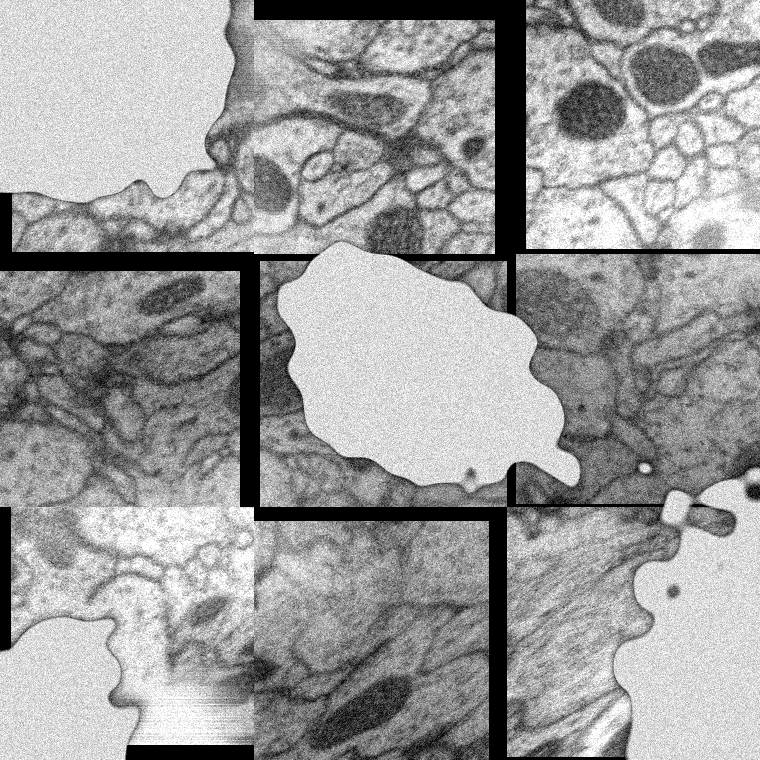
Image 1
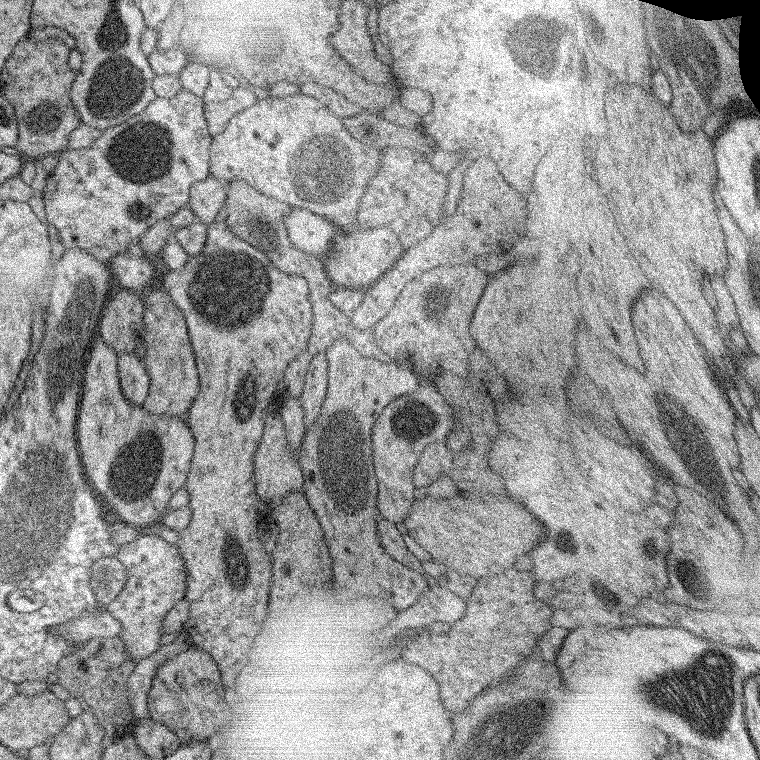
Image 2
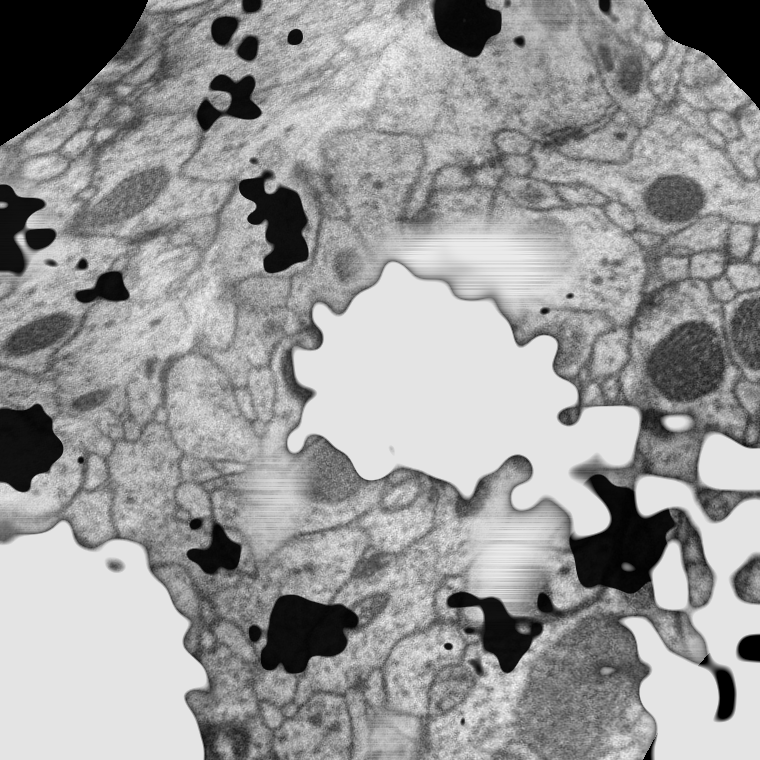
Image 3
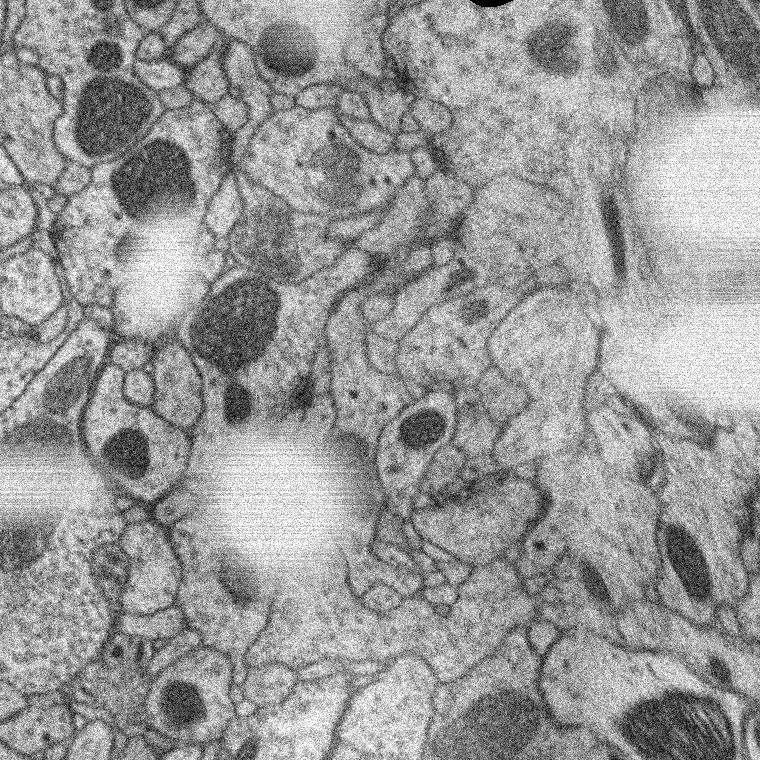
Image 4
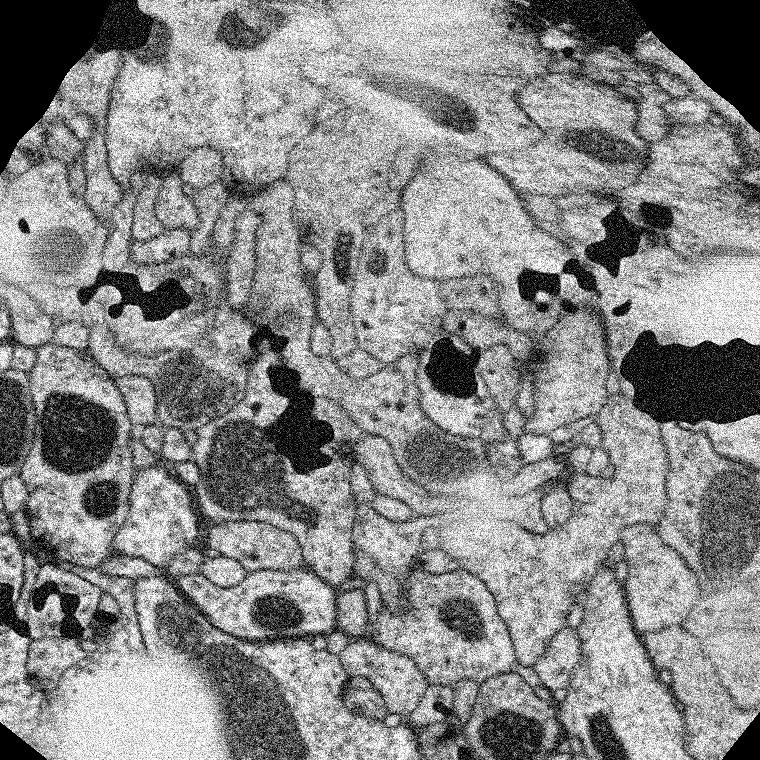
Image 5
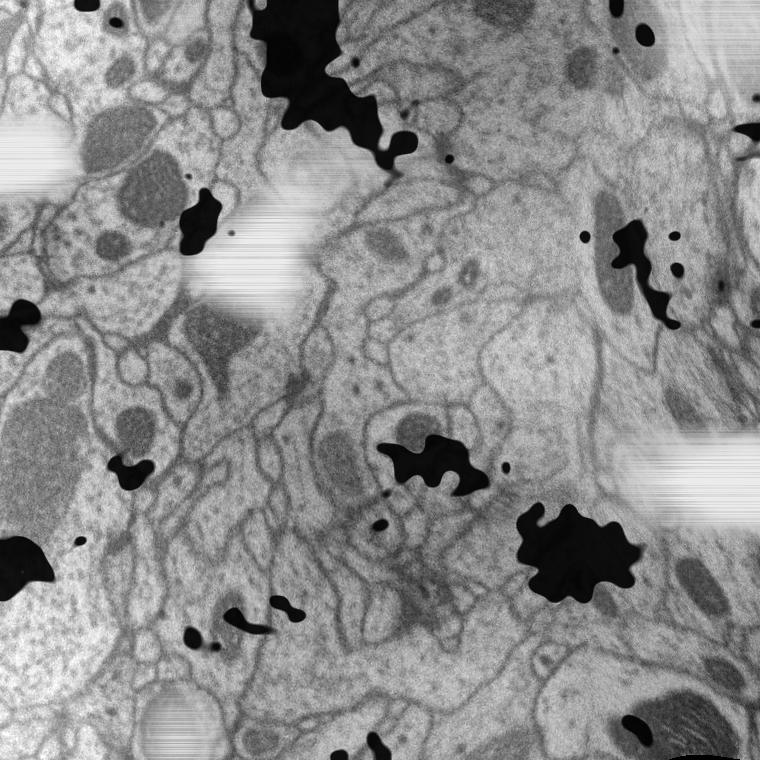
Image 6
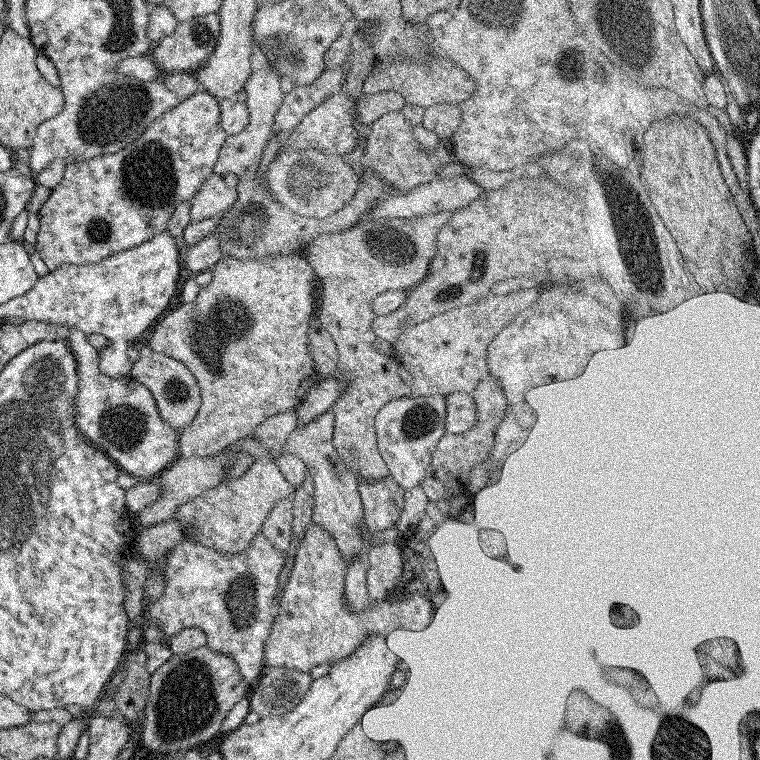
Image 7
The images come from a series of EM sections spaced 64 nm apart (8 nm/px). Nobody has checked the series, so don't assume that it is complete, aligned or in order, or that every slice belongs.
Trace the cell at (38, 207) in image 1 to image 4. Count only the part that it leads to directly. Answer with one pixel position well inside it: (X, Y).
(188, 640)

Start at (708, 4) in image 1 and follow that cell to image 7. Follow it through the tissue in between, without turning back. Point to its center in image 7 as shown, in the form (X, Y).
(21, 99)

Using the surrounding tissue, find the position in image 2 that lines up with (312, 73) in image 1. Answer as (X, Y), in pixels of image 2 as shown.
(39, 371)

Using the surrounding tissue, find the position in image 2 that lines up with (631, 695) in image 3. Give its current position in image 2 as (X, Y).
(3, 505)

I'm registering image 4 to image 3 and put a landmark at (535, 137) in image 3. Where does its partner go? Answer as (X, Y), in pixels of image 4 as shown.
(417, 94)

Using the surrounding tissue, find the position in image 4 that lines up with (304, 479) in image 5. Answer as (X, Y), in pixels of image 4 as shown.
(259, 381)

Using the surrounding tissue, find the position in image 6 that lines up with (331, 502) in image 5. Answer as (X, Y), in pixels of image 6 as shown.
(246, 398)

